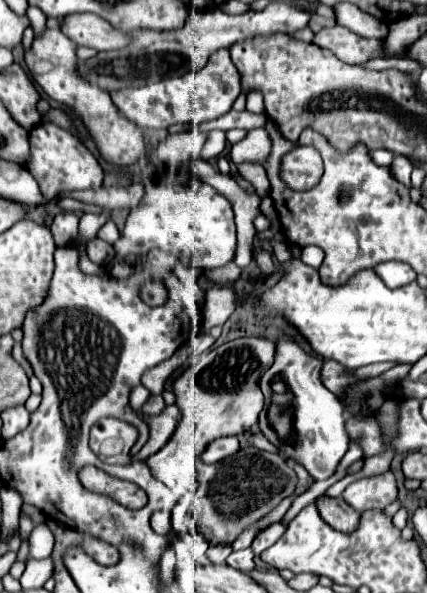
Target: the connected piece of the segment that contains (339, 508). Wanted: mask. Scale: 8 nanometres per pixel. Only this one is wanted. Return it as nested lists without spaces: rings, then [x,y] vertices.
[[[320,496],[316,504],[318,504],[320,516],[324,518],[324,522],[328,522],[328,526],[332,526],[334,530],[350,534],[350,532],[354,532],[358,528],[360,514],[352,506],[348,506],[344,502],[344,498]]]

